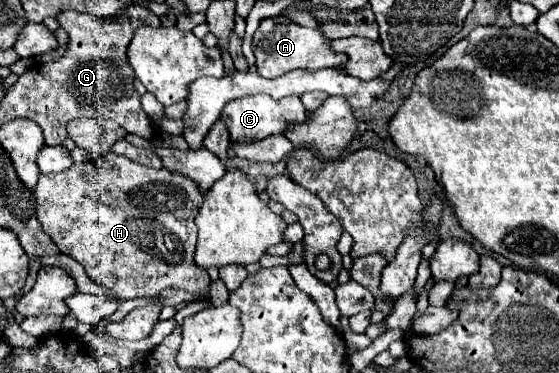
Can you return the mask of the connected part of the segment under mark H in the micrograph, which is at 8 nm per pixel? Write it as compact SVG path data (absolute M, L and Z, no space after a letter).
M110 151L98 159L74 163L64 173L40 175L34 195L36 217L44 233L52 237L64 255L76 259L98 285L112 289L116 299L148 299L164 289L184 289L192 295L208 297L212 283L208 271L194 265L194 217L204 201L204 193L194 179L166 169L152 169Z

